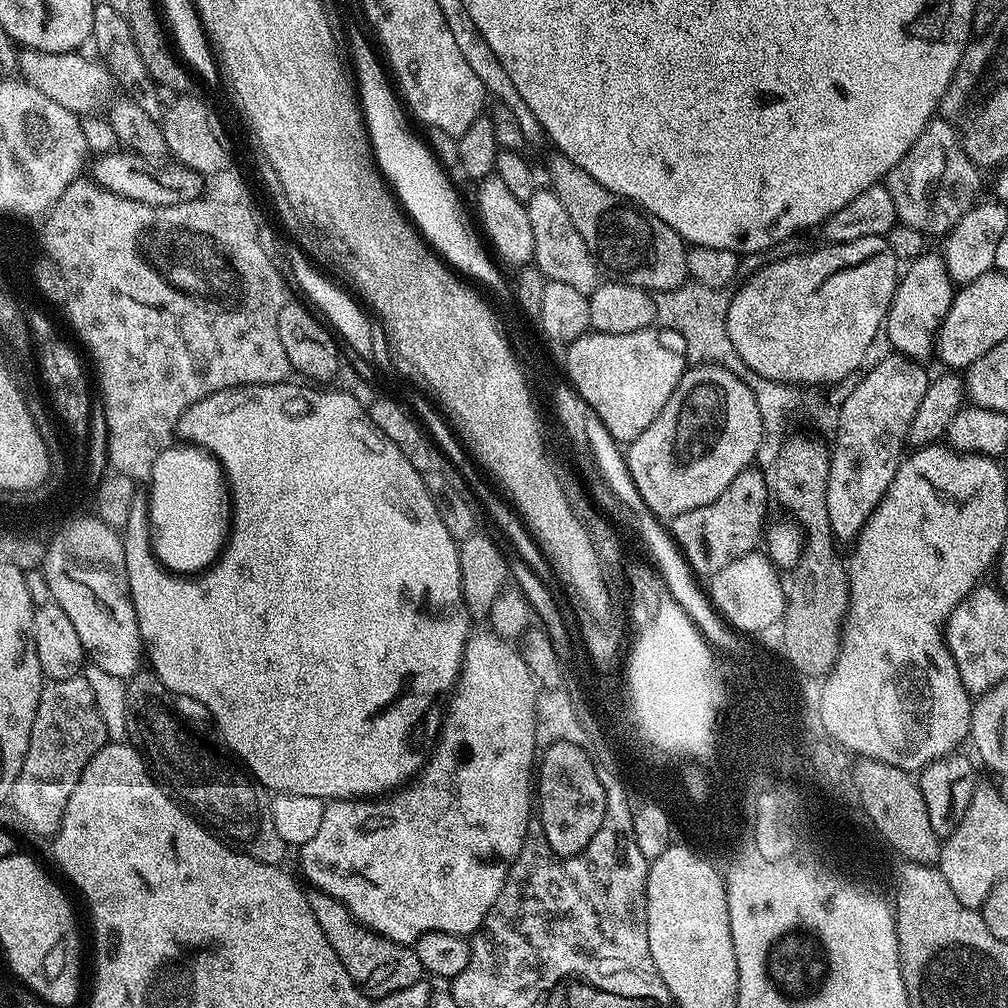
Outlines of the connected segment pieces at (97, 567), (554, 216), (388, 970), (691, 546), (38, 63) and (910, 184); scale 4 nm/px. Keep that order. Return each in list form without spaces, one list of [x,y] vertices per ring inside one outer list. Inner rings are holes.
[[[91,514],[79,526],[66,530],[65,537],[54,538],[42,571],[46,586],[50,586],[52,603],[66,610],[66,618],[70,618],[87,659],[106,674],[127,681],[141,671],[142,645],[128,589],[124,541],[117,529],[108,524],[97,526],[95,518]]]
[[[540,186],[528,200],[526,207],[530,214],[530,226],[534,229],[532,259],[535,267],[544,275],[545,281],[563,282],[565,286],[578,290],[578,294],[591,296],[598,283],[596,277],[598,265],[590,254],[586,242],[582,242],[582,234],[574,230],[574,222],[570,222],[570,214],[566,214],[566,206],[558,202],[555,192]]]
[[[309,891],[307,898],[310,910],[314,910],[314,918],[318,918],[318,926],[322,926],[322,934],[326,934],[326,942],[334,946],[334,954],[338,954],[342,966],[346,966],[346,974],[350,974],[350,978],[360,986],[365,996],[377,1001],[396,990],[413,987],[422,980],[425,970],[422,962],[418,962],[415,947],[387,940],[372,932],[357,922],[342,902],[330,898],[324,892]]]
[[[749,466],[730,482],[730,486],[726,486],[726,490],[722,490],[722,494],[718,494],[718,498],[714,498],[714,502],[671,517],[672,539],[697,577],[711,578],[722,570],[722,566],[730,566],[730,562],[742,558],[747,552],[757,551],[765,535],[768,500],[770,504],[770,484],[765,473]]]
[[[21,47],[16,58],[19,79],[34,86],[34,90],[42,90],[50,102],[58,102],[58,106],[70,110],[77,118],[103,113],[114,96],[112,75],[99,59],[87,60],[80,55],[84,54],[79,51],[39,52]]]
[[[943,118],[932,119],[926,130],[922,130],[918,142],[910,146],[902,162],[898,162],[886,177],[897,221],[923,232],[925,237],[943,237],[977,203],[980,175],[981,169],[966,154],[956,129]]]

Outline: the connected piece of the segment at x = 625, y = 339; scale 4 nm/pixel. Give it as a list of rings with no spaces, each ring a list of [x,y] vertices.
[[[645,330],[643,332],[635,332],[634,334],[602,334],[601,332],[589,331],[587,334],[579,336],[577,340],[571,341],[567,345],[568,353],[564,356],[564,368],[568,371],[568,376],[571,387],[575,389],[577,395],[589,405],[591,412],[598,414],[598,418],[606,426],[606,430],[610,430],[610,434],[621,445],[627,446],[632,443],[633,440],[638,438],[638,434],[642,434],[642,430],[646,430],[646,426],[650,426],[650,422],[654,422],[654,418],[658,418],[658,414],[662,414],[662,410],[666,406],[666,402],[670,402],[670,398],[674,394],[676,389],[676,382],[680,380],[686,371],[686,360],[683,355],[678,354],[671,348],[670,345],[664,345],[658,337],[655,336],[655,331]]]

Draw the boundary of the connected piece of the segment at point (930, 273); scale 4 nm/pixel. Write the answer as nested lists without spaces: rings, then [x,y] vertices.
[[[925,251],[903,269],[896,285],[896,293],[888,307],[886,336],[901,356],[917,362],[931,361],[936,347],[936,332],[952,305],[954,285],[946,270],[946,262],[939,251]]]

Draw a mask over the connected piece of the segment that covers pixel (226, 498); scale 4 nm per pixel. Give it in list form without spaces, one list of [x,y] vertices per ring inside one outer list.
[[[176,444],[155,459],[148,480],[153,555],[174,574],[198,574],[210,568],[223,553],[231,531],[231,497],[219,461],[198,446]]]

